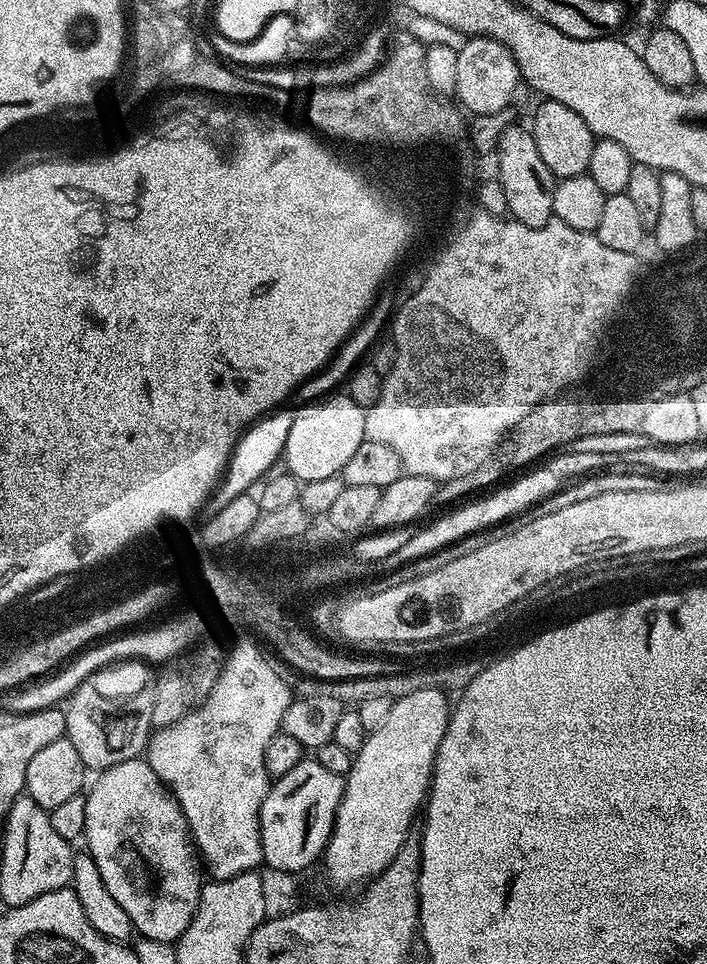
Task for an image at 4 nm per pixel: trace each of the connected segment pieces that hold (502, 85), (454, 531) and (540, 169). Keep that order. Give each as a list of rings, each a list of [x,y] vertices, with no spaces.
[[[489,36],[465,39],[464,45],[458,51],[458,82],[454,93],[461,109],[471,115],[498,114],[513,103],[512,95],[521,84],[518,66],[510,50],[506,50],[502,42],[492,40]]]
[[[557,451],[555,454],[549,455],[543,462],[529,467],[523,474],[509,479],[503,486],[497,487],[495,490],[489,491],[479,498],[469,499],[467,502],[453,507],[451,510],[448,510],[453,510],[453,512],[448,512],[445,516],[438,517],[433,524],[418,527],[417,533],[414,534],[414,538],[411,538],[410,542],[404,543],[403,547],[399,547],[394,554],[389,554],[386,558],[380,560],[378,563],[379,571],[384,574],[390,573],[406,562],[422,558],[450,542],[458,542],[458,538],[462,538],[474,530],[489,528],[492,524],[508,520],[512,516],[517,516],[519,512],[525,512],[525,510],[535,504],[543,505],[550,494],[554,494],[559,488],[564,487],[565,484],[570,484],[574,480],[593,475],[597,472],[607,472],[613,467],[612,462],[614,462],[614,456],[610,453]]]
[[[508,127],[496,143],[497,164],[500,167],[498,184],[506,194],[511,219],[531,228],[546,226],[553,219],[554,190],[558,180],[548,169],[546,162],[542,162],[542,154],[538,154],[538,146],[534,146],[531,131],[527,127],[518,127]]]

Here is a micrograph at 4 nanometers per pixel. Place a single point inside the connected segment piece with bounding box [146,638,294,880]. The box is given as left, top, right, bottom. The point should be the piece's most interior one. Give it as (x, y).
(213, 761)

